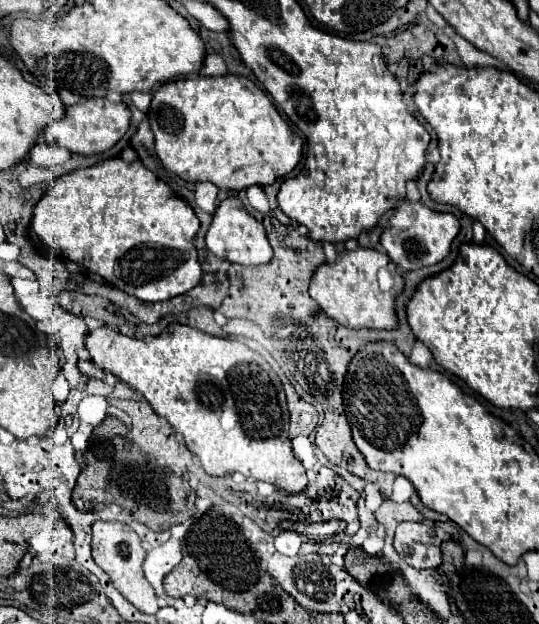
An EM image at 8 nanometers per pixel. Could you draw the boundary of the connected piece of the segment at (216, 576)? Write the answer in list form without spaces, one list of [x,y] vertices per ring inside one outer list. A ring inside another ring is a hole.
[[[221,512],[203,514],[187,532],[183,544],[183,560],[169,576],[165,576],[165,592],[175,598],[187,594],[195,598],[207,598],[227,608],[237,608],[237,592],[249,590],[259,578],[259,564],[249,550],[245,538],[231,518]]]

